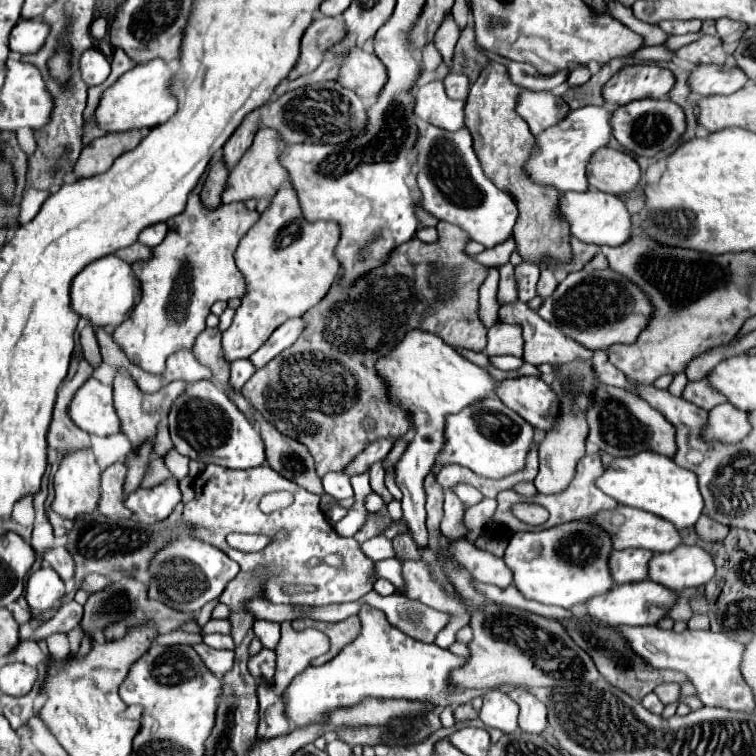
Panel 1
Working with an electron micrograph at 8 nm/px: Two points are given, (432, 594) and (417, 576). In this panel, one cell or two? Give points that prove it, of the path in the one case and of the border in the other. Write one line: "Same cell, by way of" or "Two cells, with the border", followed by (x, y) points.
Same cell, by way of (425, 585)

